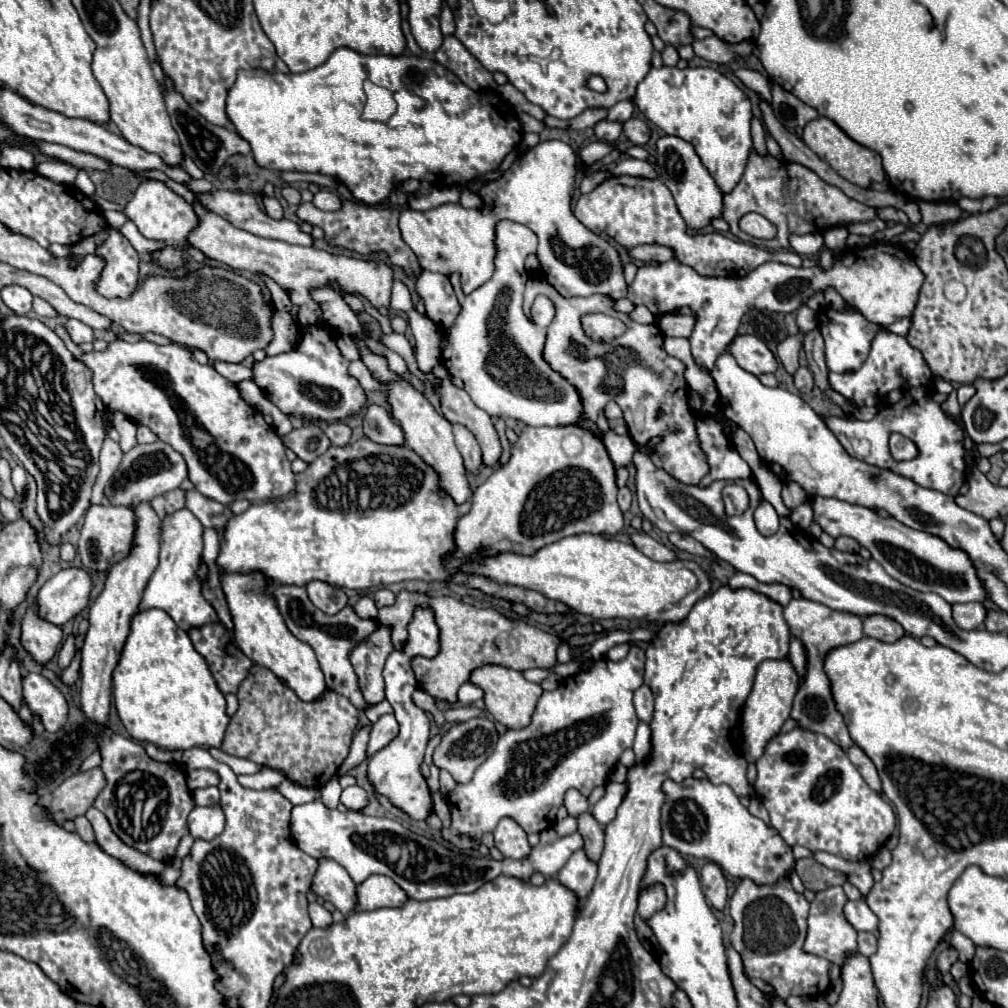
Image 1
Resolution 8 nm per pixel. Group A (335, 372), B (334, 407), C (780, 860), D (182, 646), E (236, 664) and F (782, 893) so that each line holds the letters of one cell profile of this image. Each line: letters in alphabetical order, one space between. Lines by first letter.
A B
C
D
E
F

